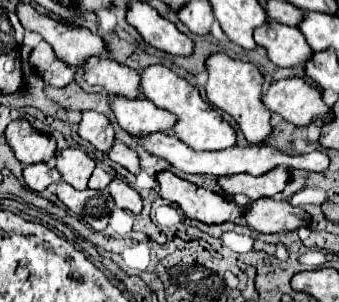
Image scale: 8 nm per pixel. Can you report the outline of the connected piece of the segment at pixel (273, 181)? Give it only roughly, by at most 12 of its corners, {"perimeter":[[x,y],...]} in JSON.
{"perimeter":[[287,168],[267,176],[239,174],[219,178],[231,196],[271,198],[289,182]]}

